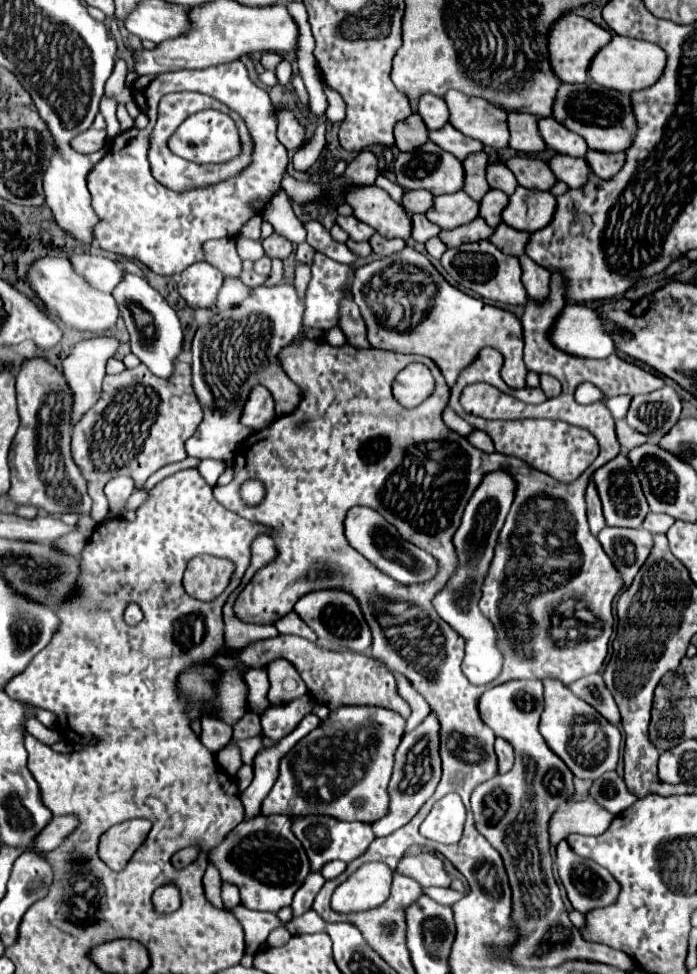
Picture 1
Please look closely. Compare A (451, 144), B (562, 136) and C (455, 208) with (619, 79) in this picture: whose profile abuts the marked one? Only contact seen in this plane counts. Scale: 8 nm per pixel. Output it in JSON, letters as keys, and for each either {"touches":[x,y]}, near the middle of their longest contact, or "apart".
{"A":"apart","B":"apart","C":"apart"}

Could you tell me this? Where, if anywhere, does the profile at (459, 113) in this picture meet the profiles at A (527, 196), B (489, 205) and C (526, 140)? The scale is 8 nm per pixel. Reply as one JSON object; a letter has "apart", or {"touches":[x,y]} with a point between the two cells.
{"A":"apart","B":"apart","C":{"touches":[507,129]}}

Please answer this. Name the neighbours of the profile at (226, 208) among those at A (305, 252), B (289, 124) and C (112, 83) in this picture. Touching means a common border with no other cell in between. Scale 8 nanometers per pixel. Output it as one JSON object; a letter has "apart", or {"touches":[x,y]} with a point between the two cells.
{"A":"apart","B":{"touches":[277,135]},"C":{"touches":[131,93]}}

